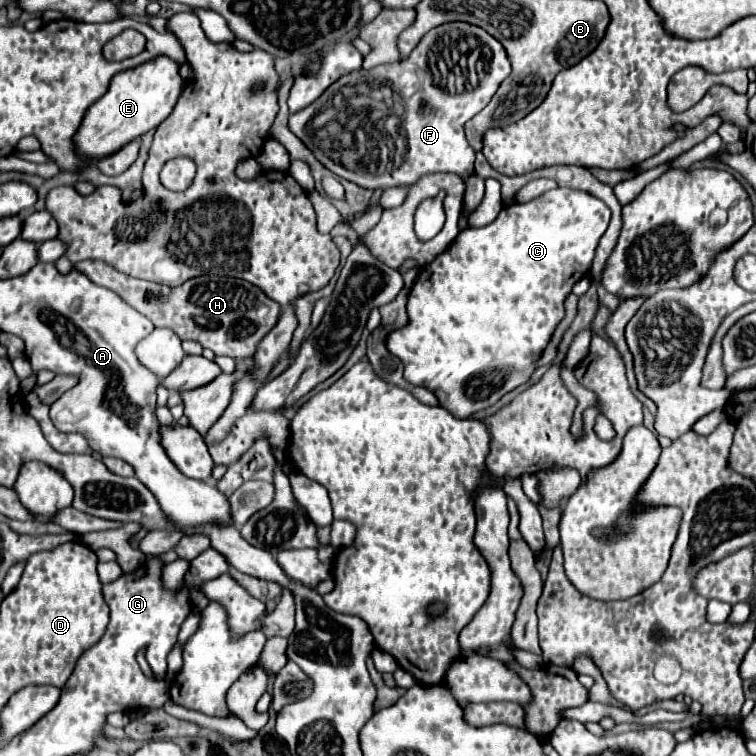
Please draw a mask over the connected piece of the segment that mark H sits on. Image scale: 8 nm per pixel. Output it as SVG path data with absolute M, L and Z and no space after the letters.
M82 260L82 262L76 262L74 268L80 270L82 274L86 274L94 284L114 290L120 298L124 298L124 302L128 302L140 314L150 318L154 322L154 326L170 328L182 340L196 340L202 344L202 348L210 348L216 356L230 356L234 360L240 360L240 358L246 358L248 354L254 354L258 342L274 328L274 324L278 322L278 316L280 316L280 306L276 302L272 302L258 286L252 286L250 282L228 278L228 276L198 276L198 278L192 278L192 280L172 288L172 286L132 278L128 274L118 272L116 268L112 268L110 264L106 264L102 260Z

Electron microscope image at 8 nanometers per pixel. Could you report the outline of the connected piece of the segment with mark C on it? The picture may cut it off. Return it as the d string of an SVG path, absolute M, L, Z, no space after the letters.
M554 188L530 202L524 204L516 204L516 206L506 206L502 208L502 212L498 214L498 218L482 228L466 228L458 234L458 238L440 254L436 256L432 262L424 264L420 268L420 274L408 294L408 302L406 302L406 312L408 312L408 326L402 326L400 330L394 330L388 334L386 340L386 348L389 352L404 362L404 378L408 382L412 382L414 386L424 386L428 390L432 390L442 408L446 408L448 412L452 412L458 418L468 418L478 410L490 408L492 404L496 404L504 394L508 394L510 390L518 388L520 384L526 384L532 374L534 374L534 364L536 360L542 356L544 348L548 346L558 322L564 318L564 300L572 294L572 286L586 276L586 272L592 268L592 260L594 260L594 252L596 246L602 238L602 234L606 232L610 224L610 208L598 200L596 196L582 192L582 190L572 190L572 188Z

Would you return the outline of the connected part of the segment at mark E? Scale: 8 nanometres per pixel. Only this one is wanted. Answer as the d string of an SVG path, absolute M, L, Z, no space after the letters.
M156 56L136 68L118 72L110 80L108 92L88 108L80 130L76 132L76 152L80 158L98 160L120 150L126 142L140 138L144 132L156 128L172 108L176 106L178 96L182 94L186 82L178 74L180 64L168 56Z

